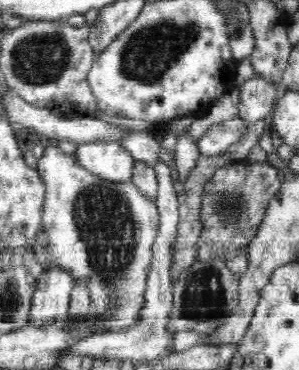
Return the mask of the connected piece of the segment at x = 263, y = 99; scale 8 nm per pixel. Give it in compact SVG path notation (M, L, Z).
M255 76L240 87L238 117L248 123L269 120L282 89Z

